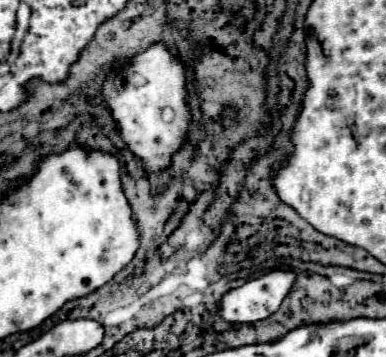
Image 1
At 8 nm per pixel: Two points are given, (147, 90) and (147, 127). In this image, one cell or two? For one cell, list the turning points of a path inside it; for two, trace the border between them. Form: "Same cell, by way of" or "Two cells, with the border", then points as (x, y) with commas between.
Same cell, by way of (149, 109)

